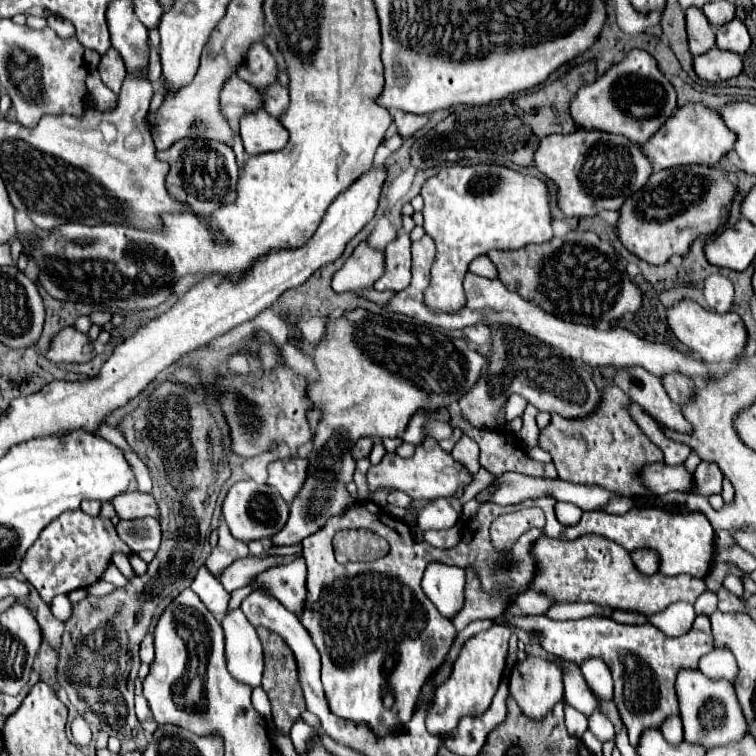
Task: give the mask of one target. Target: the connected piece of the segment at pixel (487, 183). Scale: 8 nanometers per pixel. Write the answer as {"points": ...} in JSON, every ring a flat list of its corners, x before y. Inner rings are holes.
{"points":[[449,165,425,181,421,197,425,201,423,229,429,237,433,237,437,247,437,255,431,265,431,283,425,291,425,305,435,313,457,313,465,307,463,277,475,257,485,255,489,249,521,249,529,243,541,245,553,237,547,185,537,177,521,175,501,165]]}

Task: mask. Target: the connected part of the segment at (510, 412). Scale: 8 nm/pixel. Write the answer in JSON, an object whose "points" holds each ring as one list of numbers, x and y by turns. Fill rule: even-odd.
{"points":[[511,395,509,401,507,401,507,407,505,407,505,413,507,413,507,421,513,421,515,417,519,417,525,409,527,401,523,397,517,397,517,395]]}

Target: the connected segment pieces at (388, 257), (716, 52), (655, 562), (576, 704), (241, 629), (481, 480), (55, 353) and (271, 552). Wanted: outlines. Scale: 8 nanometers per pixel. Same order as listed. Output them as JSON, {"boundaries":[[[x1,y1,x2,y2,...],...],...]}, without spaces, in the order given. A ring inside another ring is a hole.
{"boundaries":[[[399,235,385,249,385,273,373,285,377,291,401,291,409,285,409,261,411,261,411,241,409,235]],[[713,47,703,55,693,57,693,71,703,81,727,81,737,77,743,69,743,59,735,57,735,53,723,53,721,49]],[[637,549,631,553,633,563,641,573,657,573,659,571,659,555,653,549]],[[563,661,563,667,565,667,565,677,563,679,565,679,565,699,567,699,567,703,573,709,577,709,577,711,581,711,583,715,589,717,589,713,599,709,597,697,587,687,587,683,581,675,581,669,575,663]],[[235,609,225,615,223,631,229,673,249,687,259,687,263,673,263,651,255,627,239,609]],[[480,468,470,485,464,489,463,495,460,498,453,496,449,498,449,501,455,508,459,509,492,483,493,479,494,476,491,475,491,473,489,473,486,469]],[[65,327,61,329,49,345,49,351,45,353,45,357,51,363,89,363,89,359,93,359,95,349,93,343,89,343,87,335,75,331,73,327]],[[270,539,268,541,267,546,264,553,261,555,263,559,269,556,286,556,286,555,300,554,302,553,302,549,303,549,302,543,298,543,290,546,283,546,283,547,270,547]]]}

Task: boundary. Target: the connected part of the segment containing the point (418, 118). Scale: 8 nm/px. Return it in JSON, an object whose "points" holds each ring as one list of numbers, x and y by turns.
{"points":[[397,111,395,113,395,125,397,125,397,133,407,139,411,137,415,131,419,131,421,127,427,125,429,115,413,115,413,113,405,113,405,111]]}

